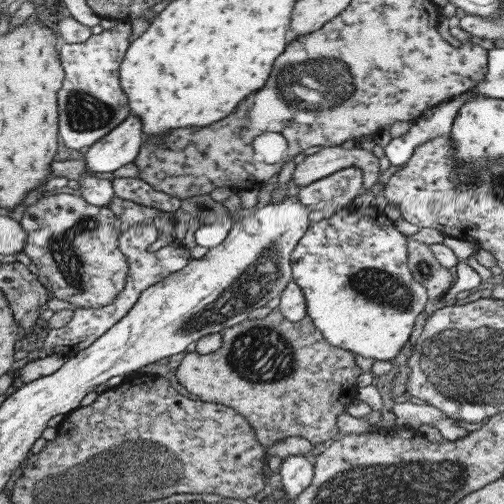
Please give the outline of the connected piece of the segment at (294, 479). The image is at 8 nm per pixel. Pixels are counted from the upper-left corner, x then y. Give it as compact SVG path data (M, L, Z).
M289 456L281 460L278 474L285 496L293 500L309 486L313 474L312 462L307 457Z

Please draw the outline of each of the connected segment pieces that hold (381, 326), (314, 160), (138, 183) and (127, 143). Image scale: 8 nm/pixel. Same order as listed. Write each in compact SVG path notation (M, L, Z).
M349 205L338 209L329 218L321 219L308 226L305 234L297 241L297 244L290 254L290 271L292 281L303 293L306 315L312 321L313 326L319 330L323 339L331 344L331 346L341 348L341 350L347 350L354 355L357 354L357 356L362 356L366 359L371 358L373 361L390 361L395 359L395 356L399 354L399 350L403 348L403 344L409 340L411 332L413 332L414 322L418 320L418 315L433 305L427 297L425 287L411 277L411 273L409 273L409 269L407 269L406 260L406 236L395 229L393 221L385 217L383 212L375 209L375 207Z
M341 145L321 147L317 153L305 156L302 162L294 166L291 186L295 190L304 187L317 179L323 178L324 176L329 176L329 174L333 174L333 172L354 166L361 169L361 191L357 194L361 195L361 193L365 193L365 191L377 181L379 176L377 165L378 159L375 158L371 151L358 146L353 146L351 148L342 148Z
M114 177L111 186L115 197L130 200L139 206L174 212L180 205L177 197L153 189L139 177Z
M129 114L113 130L95 141L83 155L91 172L113 172L133 161L143 140L139 118Z

